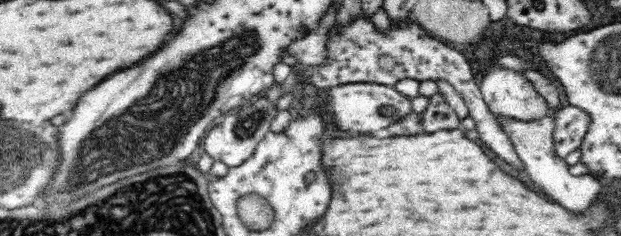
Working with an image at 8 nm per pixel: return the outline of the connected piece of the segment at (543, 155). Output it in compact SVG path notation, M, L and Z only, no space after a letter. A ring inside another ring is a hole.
M552 113L536 121L522 122L510 120L500 124L507 131L508 137L518 154L518 158L524 163L530 179L550 199L554 199L558 205L566 207L572 213L584 213L598 199L598 193L600 193L600 187L602 187L603 182L600 183L600 180L594 179L588 174L581 174L578 177L570 175L569 166L566 165L564 159L557 157L556 153L554 153L554 144L552 144L554 120L552 120Z

